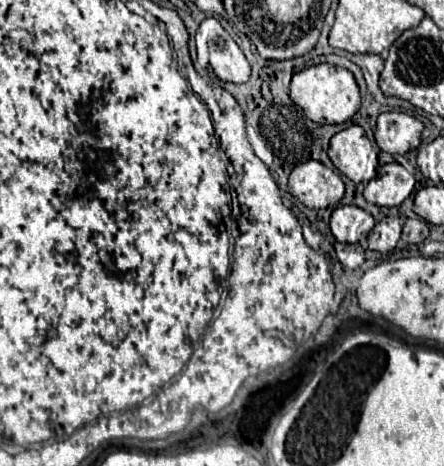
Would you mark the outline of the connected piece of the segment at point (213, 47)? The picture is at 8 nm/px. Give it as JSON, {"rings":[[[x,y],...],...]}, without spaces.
{"rings":[[[207,18],[199,24],[195,42],[199,64],[203,68],[211,66],[219,80],[233,84],[243,84],[249,80],[251,68],[245,54],[215,18]]]}

